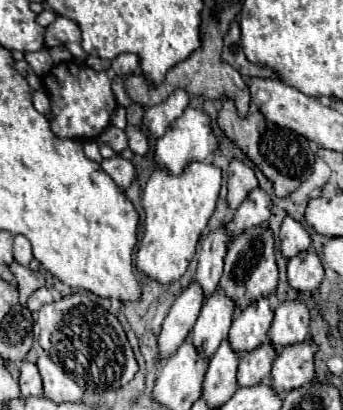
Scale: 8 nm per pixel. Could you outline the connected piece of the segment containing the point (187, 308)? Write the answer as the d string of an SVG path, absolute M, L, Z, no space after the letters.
M191 281L187 289L177 297L173 307L169 309L165 321L163 321L163 331L159 337L159 355L161 359L167 359L189 335L193 329L199 311L203 305L203 289L197 281Z

